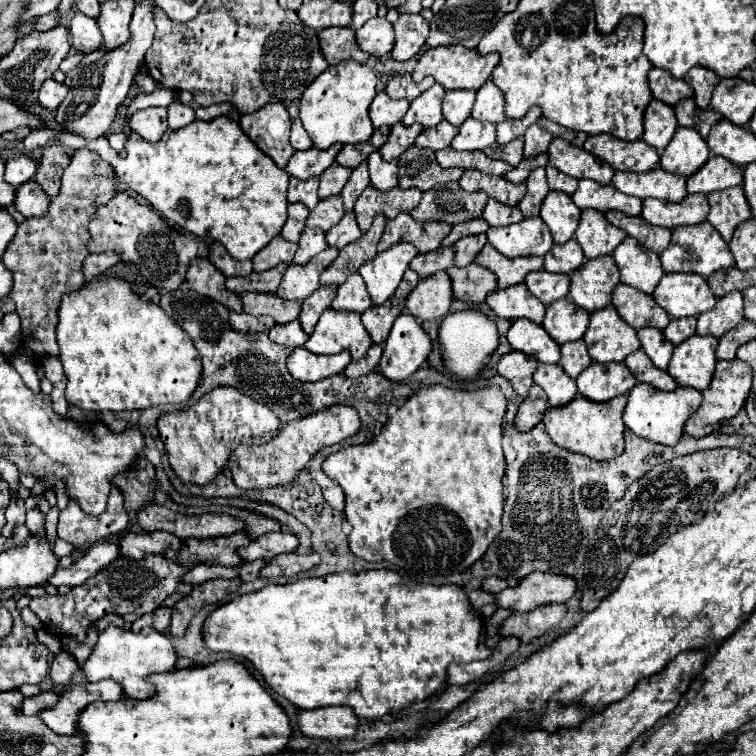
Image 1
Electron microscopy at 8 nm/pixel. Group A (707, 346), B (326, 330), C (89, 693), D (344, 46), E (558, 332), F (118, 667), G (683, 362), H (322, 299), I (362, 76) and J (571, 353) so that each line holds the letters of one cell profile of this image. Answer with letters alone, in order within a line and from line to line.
A G
B
C
D
E
F
H
I
J

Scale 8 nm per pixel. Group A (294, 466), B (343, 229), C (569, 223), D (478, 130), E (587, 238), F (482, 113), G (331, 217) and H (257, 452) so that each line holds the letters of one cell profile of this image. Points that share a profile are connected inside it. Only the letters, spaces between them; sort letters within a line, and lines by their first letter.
A H
B
C
D
E
F
G

